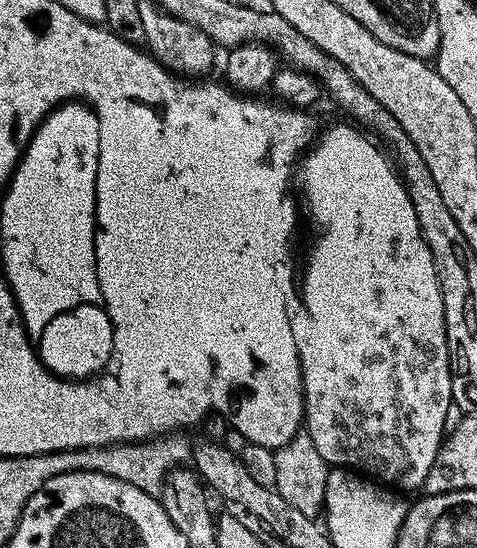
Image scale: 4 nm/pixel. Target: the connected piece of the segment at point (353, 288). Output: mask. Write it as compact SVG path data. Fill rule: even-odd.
M352 126L349 127L337 127L334 131L327 132L322 137L321 144L317 148L314 146L304 156L303 166L299 171L299 187L301 183L302 195L300 198L303 200L304 210L305 207L309 210L309 219L313 222L318 235L317 244L314 245L313 252L305 263L305 280L302 278L299 283L299 299L301 295L302 301L305 302L305 311L309 314L309 344L301 347L301 372L305 378L305 427L311 441L315 441L315 449L319 449L319 453L330 468L356 471L382 484L395 485L396 490L401 493L420 492L439 457L441 445L447 438L447 428L450 426L449 410L454 410L455 407L453 363L449 354L443 293L435 269L433 251L421 232L417 206L411 201L394 164L372 138L366 137Z

